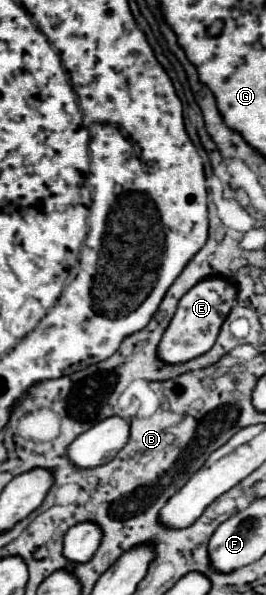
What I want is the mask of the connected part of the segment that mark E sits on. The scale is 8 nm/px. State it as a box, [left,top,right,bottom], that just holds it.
[159,275,239,363]

